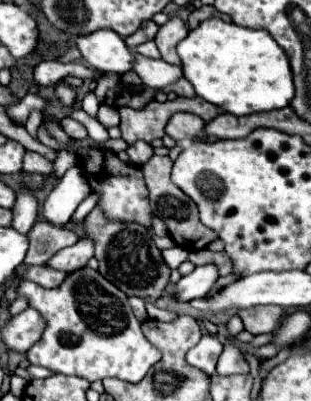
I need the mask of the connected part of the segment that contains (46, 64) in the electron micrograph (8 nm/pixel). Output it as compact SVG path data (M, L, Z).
M41 61L39 65L35 65L33 69L33 81L39 87L49 87L49 85L57 85L61 79L65 77L79 77L79 79L97 79L99 75L95 75L89 67L79 65L79 63L61 63L61 61Z

